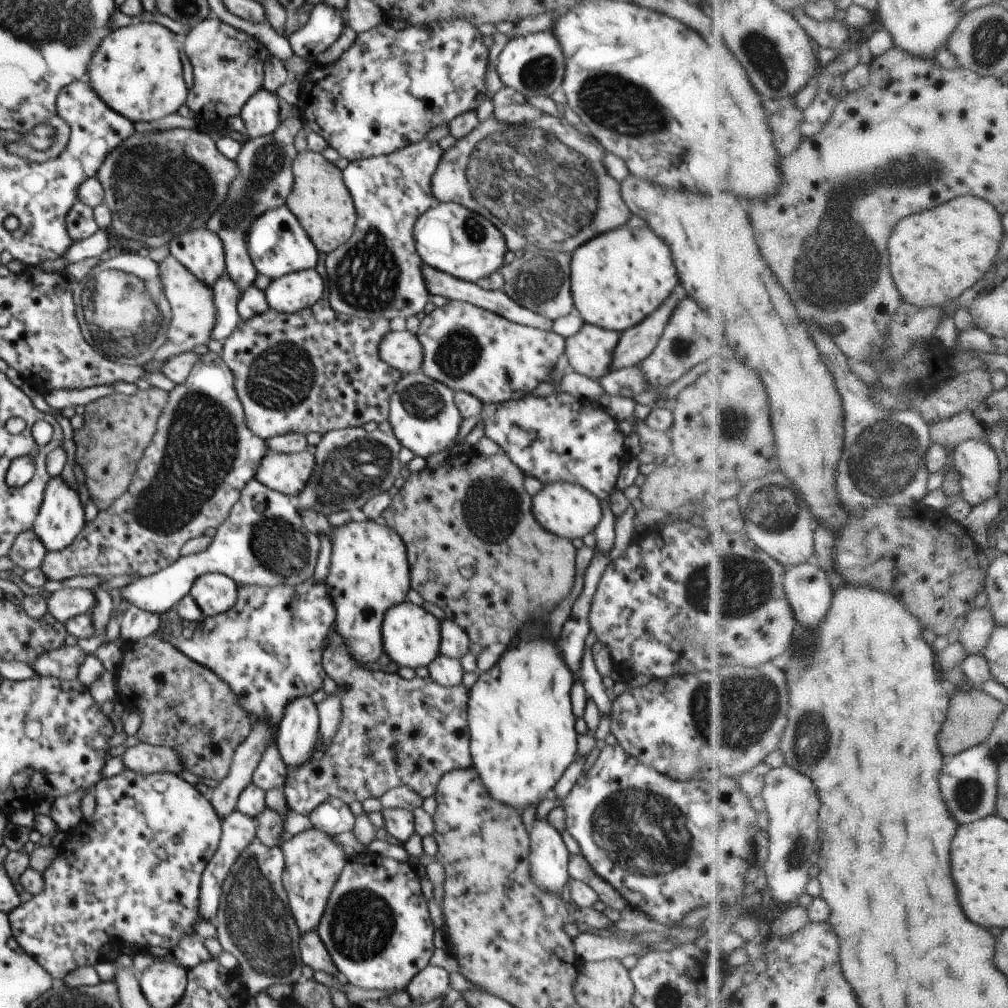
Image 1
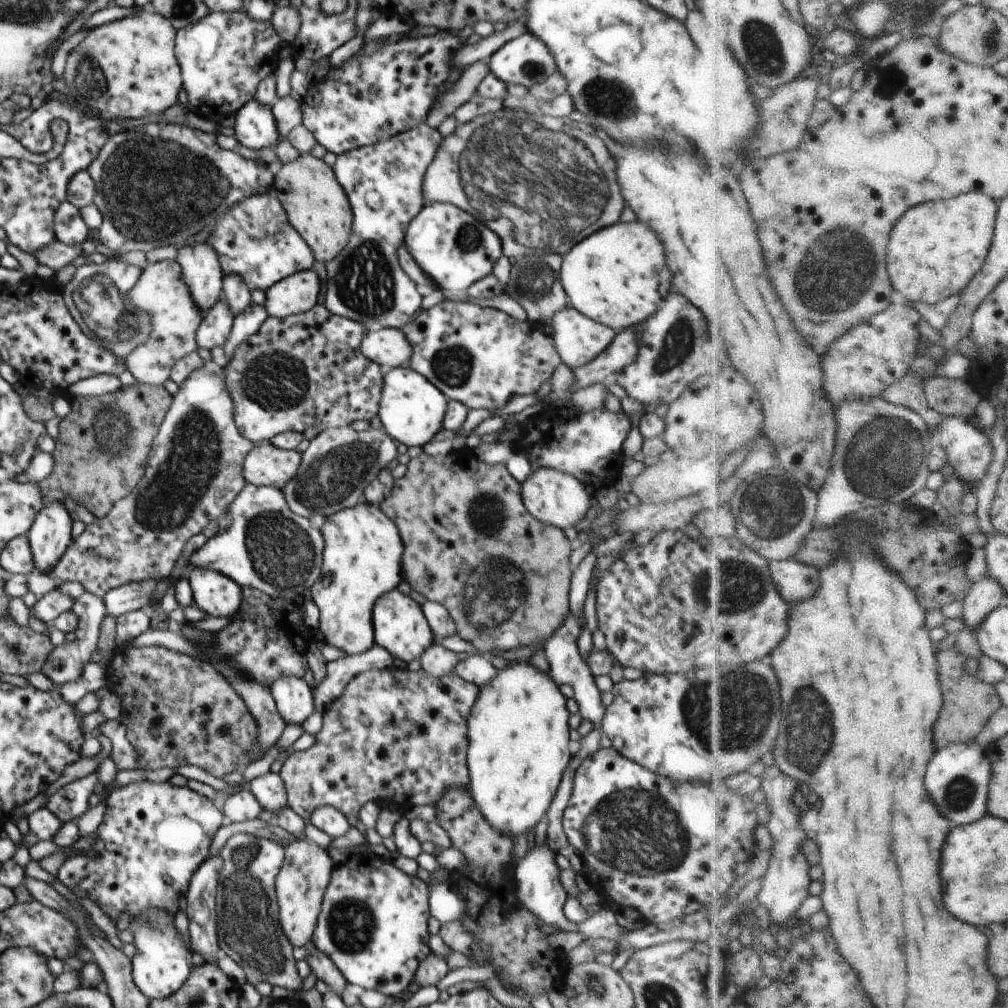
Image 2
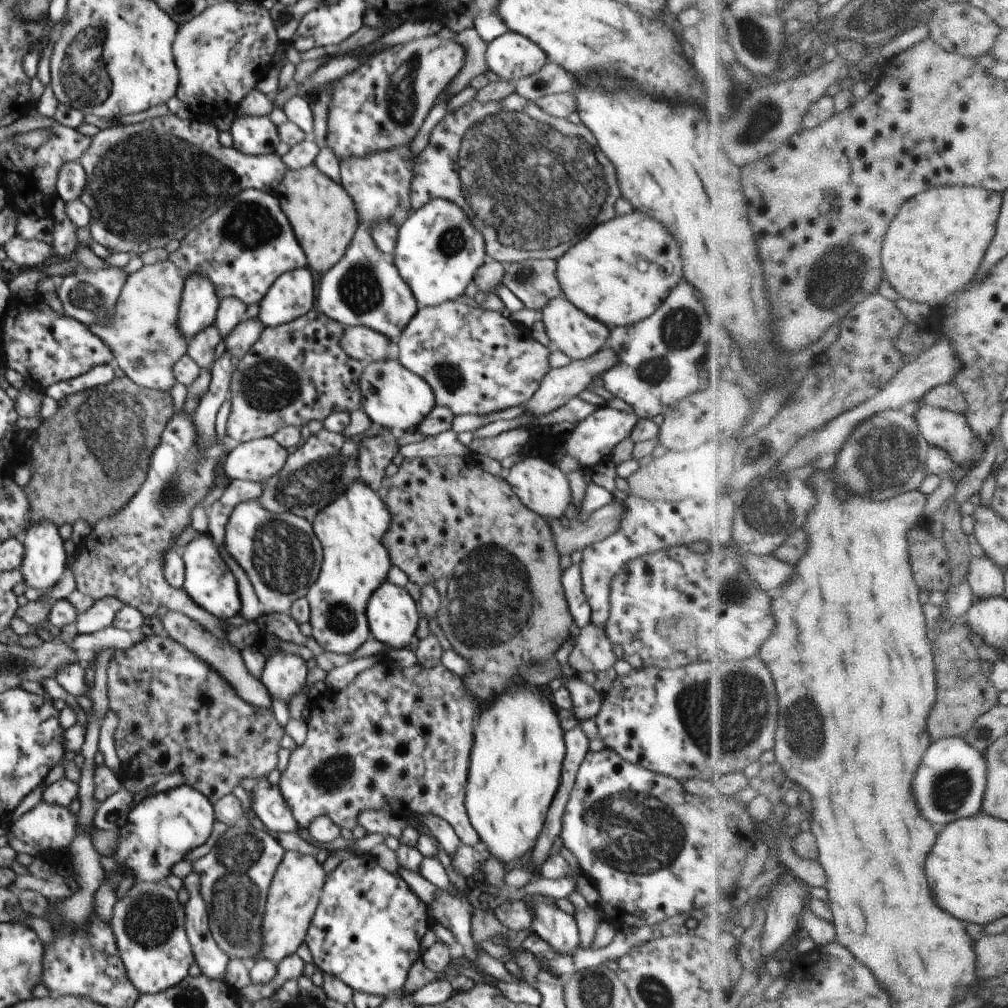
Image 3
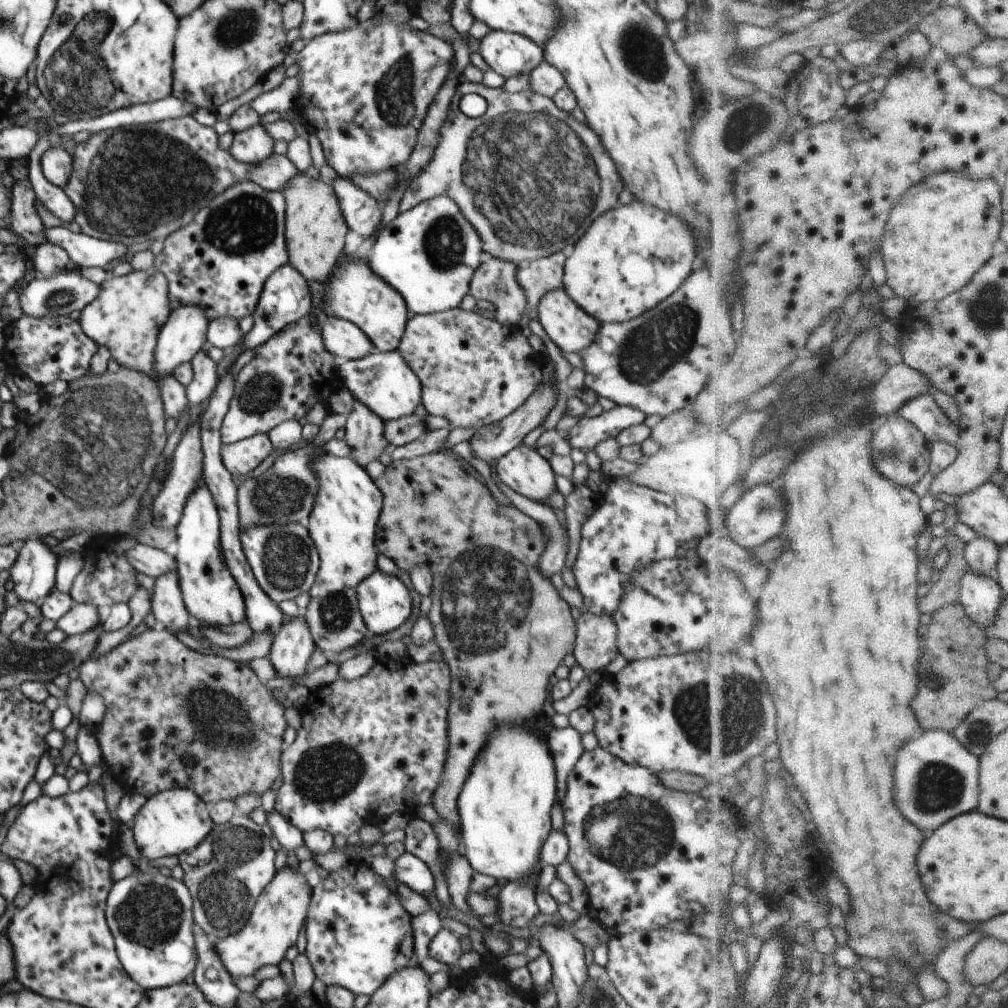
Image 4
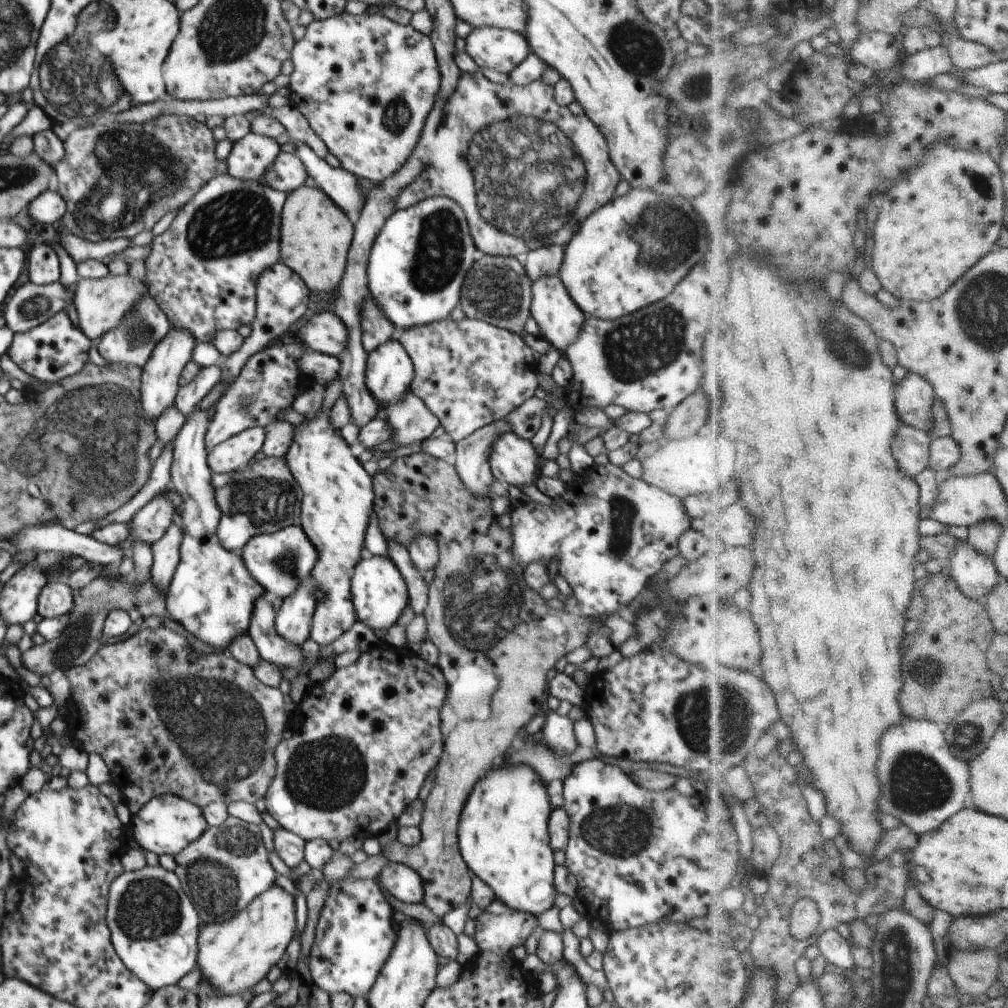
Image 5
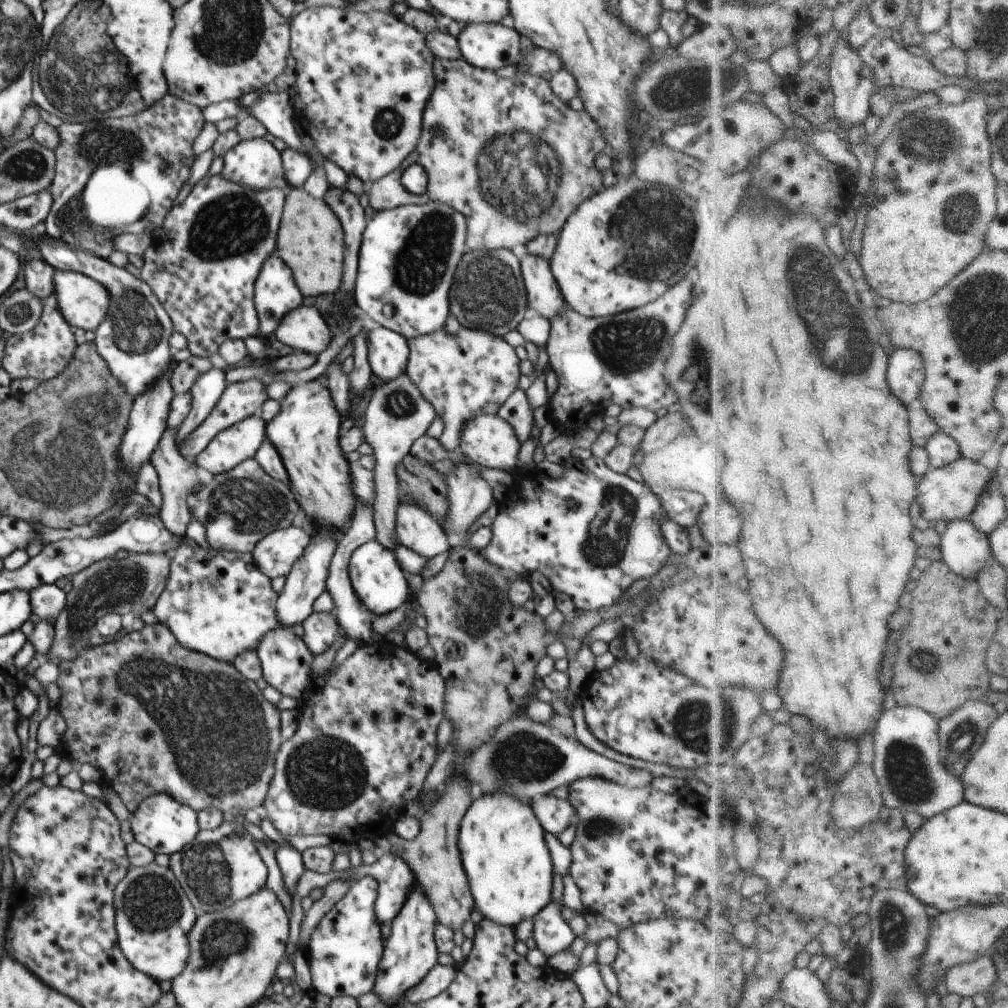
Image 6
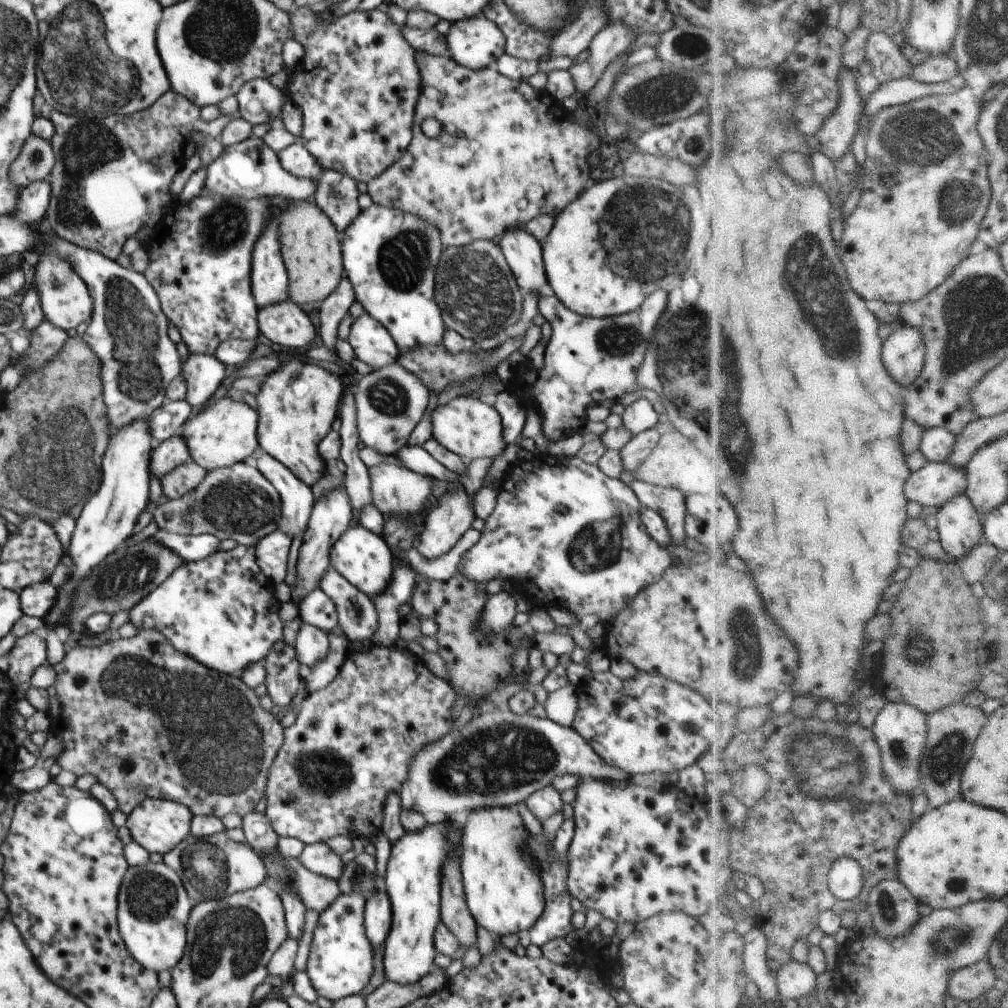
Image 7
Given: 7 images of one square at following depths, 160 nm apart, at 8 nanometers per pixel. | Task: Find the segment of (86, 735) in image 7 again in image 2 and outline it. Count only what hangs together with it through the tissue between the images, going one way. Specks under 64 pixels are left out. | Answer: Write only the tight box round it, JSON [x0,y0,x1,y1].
[107,645,258,779]

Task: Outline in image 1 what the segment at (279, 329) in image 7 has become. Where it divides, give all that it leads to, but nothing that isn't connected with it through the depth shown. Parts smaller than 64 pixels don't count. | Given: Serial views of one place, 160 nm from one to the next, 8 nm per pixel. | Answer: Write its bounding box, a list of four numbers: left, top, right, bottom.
[379,331,423,375]

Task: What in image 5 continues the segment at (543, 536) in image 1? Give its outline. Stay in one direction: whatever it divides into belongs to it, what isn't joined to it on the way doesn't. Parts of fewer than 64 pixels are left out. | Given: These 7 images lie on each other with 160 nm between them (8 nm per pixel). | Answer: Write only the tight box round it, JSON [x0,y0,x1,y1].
[373,450,606,917]

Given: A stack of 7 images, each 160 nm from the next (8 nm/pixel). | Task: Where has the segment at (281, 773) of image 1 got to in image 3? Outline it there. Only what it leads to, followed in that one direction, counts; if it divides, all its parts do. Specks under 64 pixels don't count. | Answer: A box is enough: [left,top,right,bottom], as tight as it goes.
[251,781,300,832]

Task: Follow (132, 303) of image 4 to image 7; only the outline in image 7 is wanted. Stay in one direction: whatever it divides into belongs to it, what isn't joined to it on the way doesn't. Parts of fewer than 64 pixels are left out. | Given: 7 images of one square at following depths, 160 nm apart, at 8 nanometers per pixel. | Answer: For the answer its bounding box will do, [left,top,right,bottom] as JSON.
[34,255,93,331]

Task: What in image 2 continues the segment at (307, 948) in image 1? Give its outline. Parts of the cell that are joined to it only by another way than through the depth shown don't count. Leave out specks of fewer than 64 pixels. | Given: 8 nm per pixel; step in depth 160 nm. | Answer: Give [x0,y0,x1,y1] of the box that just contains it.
[306,943,347,994]

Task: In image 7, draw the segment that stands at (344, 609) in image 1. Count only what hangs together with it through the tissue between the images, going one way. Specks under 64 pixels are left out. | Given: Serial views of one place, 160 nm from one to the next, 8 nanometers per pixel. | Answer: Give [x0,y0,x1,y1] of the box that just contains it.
[256,356,343,668]

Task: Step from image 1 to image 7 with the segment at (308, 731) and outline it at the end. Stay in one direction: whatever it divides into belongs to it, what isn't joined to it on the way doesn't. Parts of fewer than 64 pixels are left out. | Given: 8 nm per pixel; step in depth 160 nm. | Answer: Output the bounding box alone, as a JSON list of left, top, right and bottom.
[291,490,353,606]

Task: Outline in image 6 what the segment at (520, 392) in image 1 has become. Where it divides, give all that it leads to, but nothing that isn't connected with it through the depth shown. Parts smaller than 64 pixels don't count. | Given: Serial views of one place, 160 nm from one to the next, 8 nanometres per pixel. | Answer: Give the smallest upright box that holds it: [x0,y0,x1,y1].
[406,327,520,451]

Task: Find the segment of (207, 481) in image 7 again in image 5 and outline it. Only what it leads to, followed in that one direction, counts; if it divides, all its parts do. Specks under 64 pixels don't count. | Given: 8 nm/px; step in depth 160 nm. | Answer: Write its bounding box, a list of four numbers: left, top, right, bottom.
[215,456,303,552]

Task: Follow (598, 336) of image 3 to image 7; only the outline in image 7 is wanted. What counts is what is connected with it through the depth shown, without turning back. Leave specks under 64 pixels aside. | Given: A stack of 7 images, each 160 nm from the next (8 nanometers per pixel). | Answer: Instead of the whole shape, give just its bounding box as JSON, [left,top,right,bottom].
[498,226,548,299]

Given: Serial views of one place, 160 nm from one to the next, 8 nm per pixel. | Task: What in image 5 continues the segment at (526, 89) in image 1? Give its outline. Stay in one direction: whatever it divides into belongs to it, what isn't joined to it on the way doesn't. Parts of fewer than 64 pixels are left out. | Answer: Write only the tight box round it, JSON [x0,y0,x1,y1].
[466,27,531,75]

